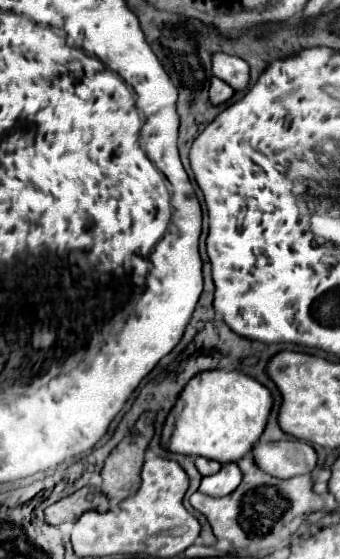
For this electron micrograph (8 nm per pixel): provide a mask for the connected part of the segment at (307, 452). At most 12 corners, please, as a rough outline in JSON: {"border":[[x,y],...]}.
{"border":[[300,440],[258,442],[254,458],[276,478],[312,474],[314,448]]}

